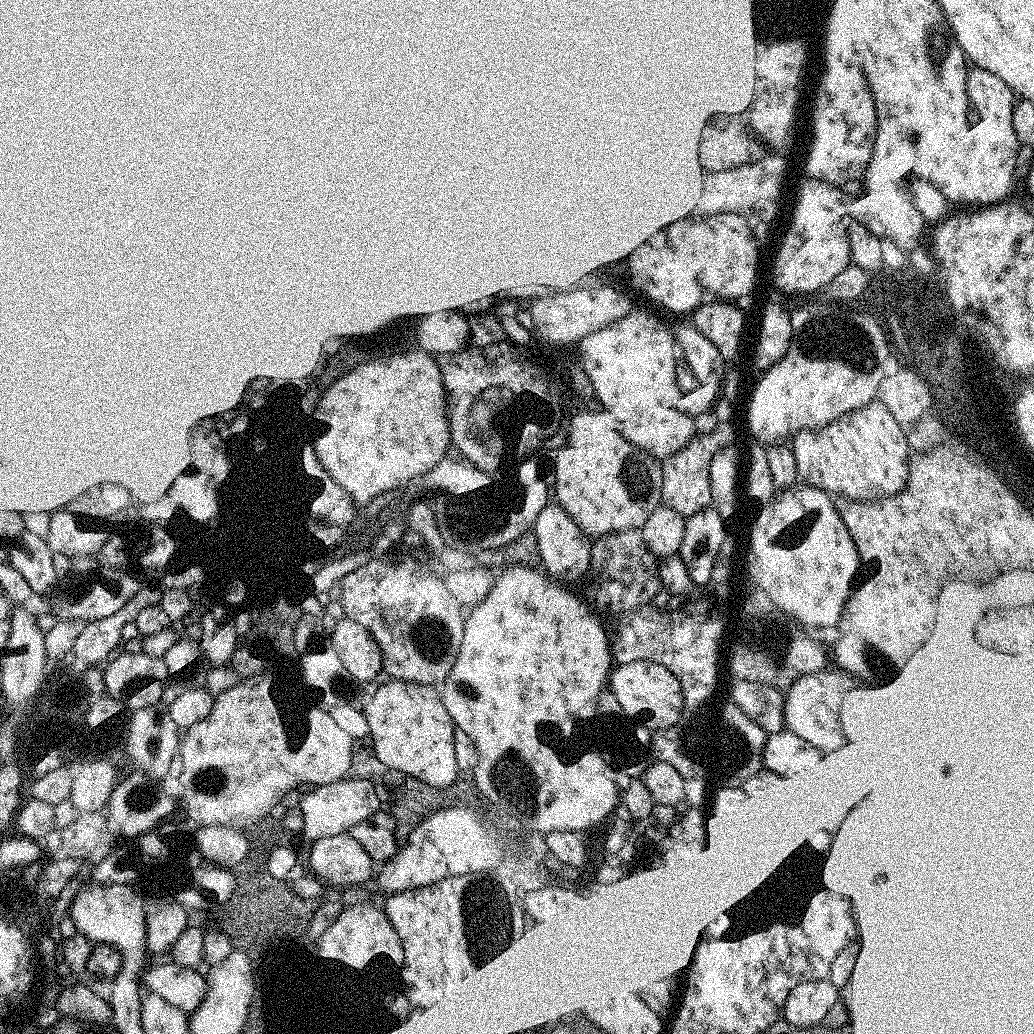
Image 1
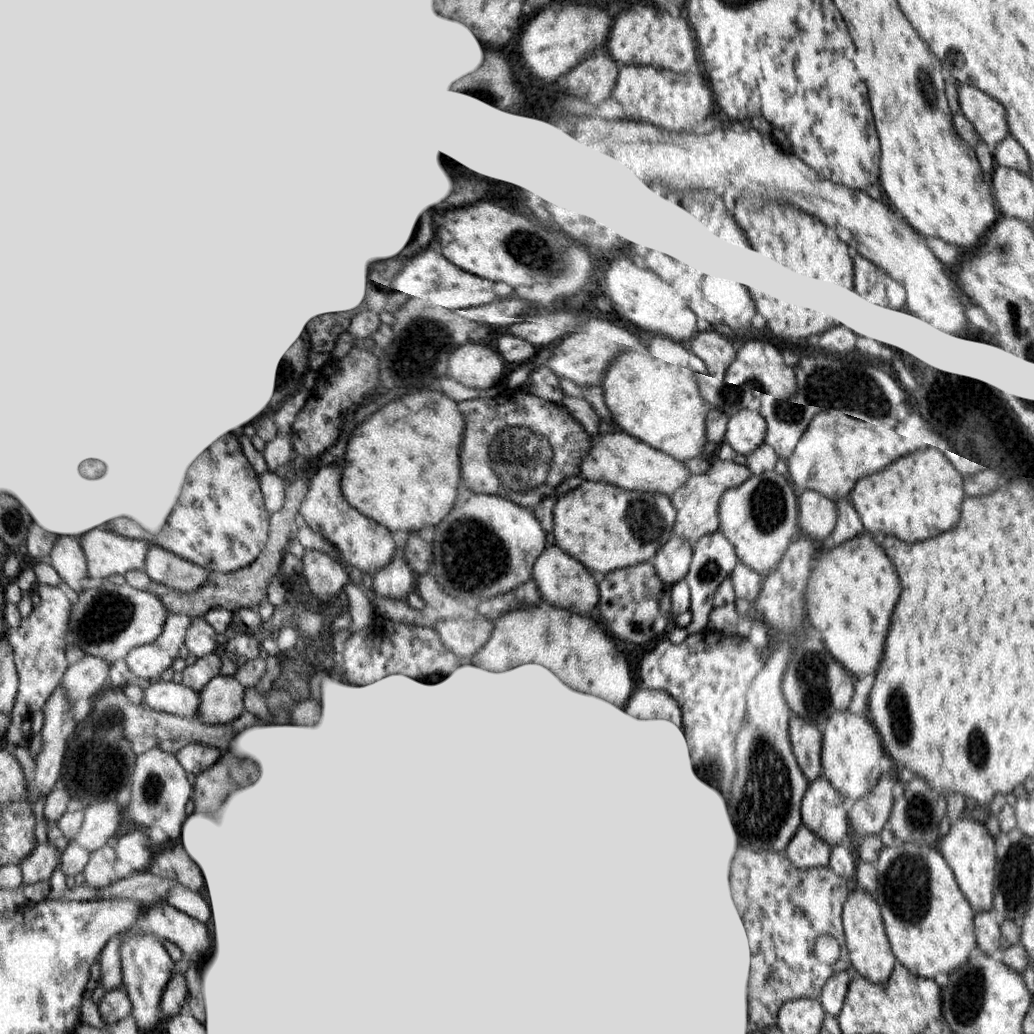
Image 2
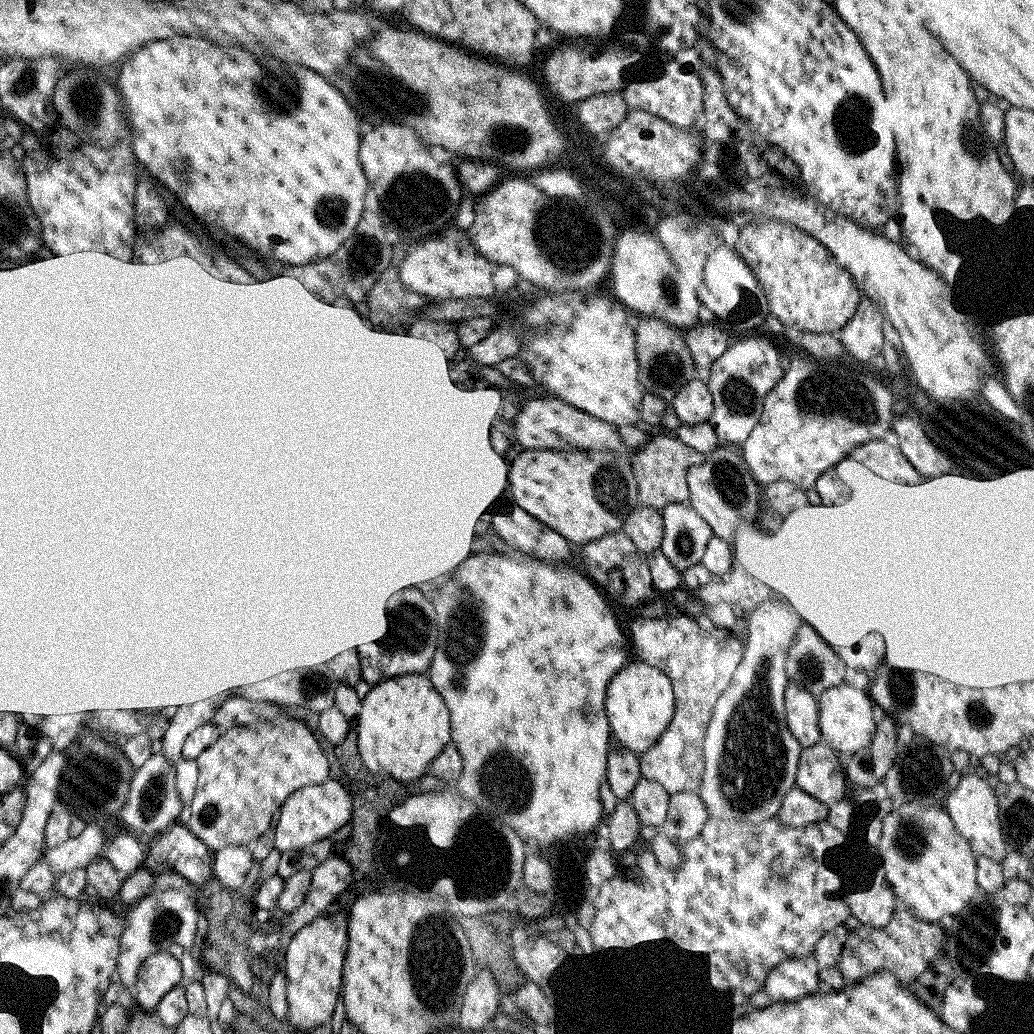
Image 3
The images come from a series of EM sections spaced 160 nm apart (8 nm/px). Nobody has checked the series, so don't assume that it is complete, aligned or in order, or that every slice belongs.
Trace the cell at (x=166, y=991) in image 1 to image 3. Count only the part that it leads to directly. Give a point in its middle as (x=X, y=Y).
(x=195, y=1033)

